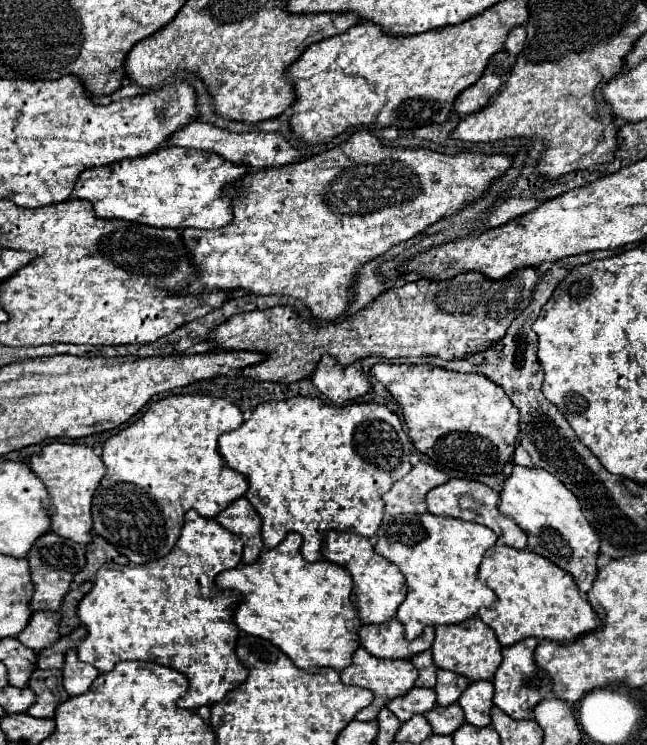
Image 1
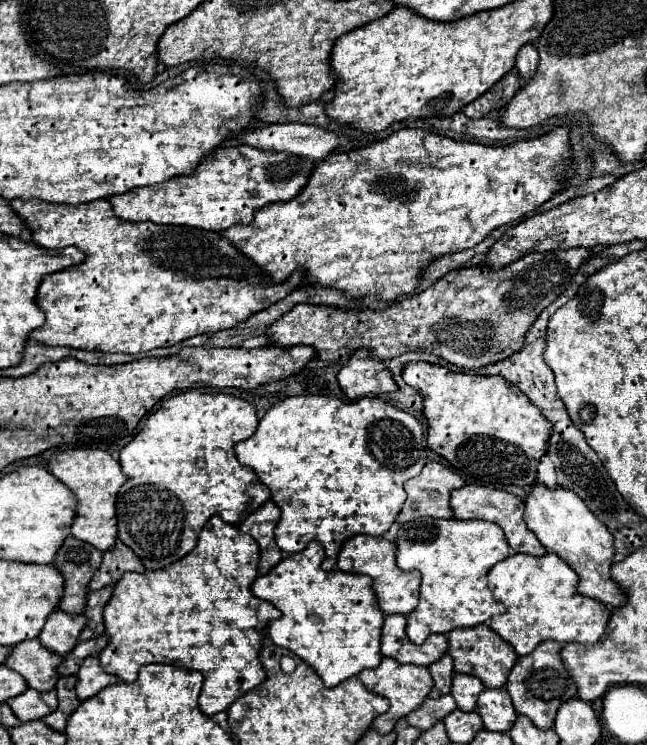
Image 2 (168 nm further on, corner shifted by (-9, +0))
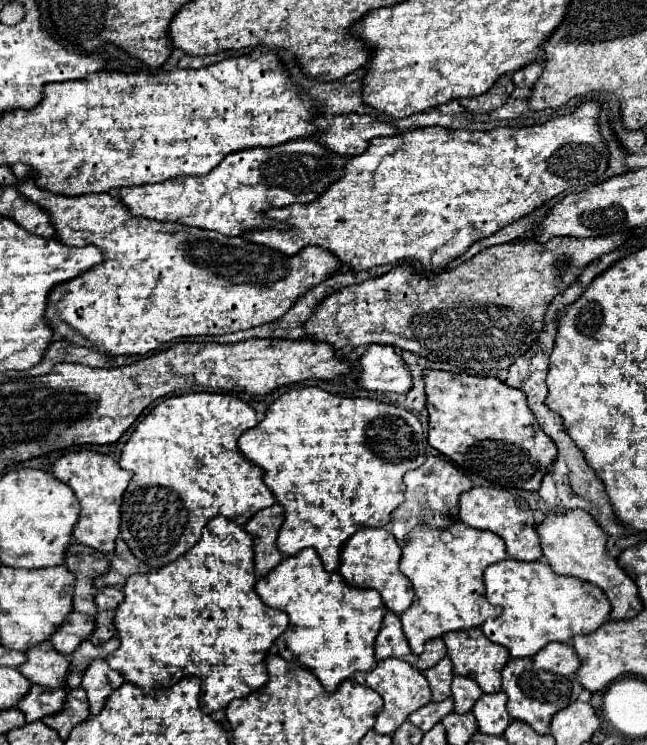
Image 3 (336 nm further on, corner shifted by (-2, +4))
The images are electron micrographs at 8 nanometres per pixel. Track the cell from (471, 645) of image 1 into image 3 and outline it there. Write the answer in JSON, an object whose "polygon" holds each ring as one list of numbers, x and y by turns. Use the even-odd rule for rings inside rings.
{"polygon":[[474,627,470,631,452,631,452,633,446,633,442,639,446,643,448,657,454,663,454,673,456,675,474,679,484,693,498,693,502,689,500,671,504,669,504,665,510,659,508,651,504,647,500,647,500,645,492,643,490,639,486,639,486,635,482,633,482,629,478,629,478,627]]}

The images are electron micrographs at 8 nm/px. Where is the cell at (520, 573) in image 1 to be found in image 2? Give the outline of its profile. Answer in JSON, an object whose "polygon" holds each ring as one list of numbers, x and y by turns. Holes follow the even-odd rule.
{"polygon":[[513,553,505,557,489,571,489,589,495,599,503,601,507,607,505,613,495,613,489,625,515,649,517,655,531,653,547,639,581,645,595,643,605,633,611,615,609,607,577,591,577,575,553,553,543,557]]}

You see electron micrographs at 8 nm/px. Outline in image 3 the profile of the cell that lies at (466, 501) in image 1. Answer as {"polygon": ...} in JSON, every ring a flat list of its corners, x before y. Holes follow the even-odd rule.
{"polygon":[[472,487,472,491,466,491,460,497,460,521,482,531,492,531,498,537,506,541,506,551,510,559,516,561,540,561,542,559,542,547,540,537,536,533,538,517,530,509,528,501,522,497,516,497,508,491,494,489,494,487]]}

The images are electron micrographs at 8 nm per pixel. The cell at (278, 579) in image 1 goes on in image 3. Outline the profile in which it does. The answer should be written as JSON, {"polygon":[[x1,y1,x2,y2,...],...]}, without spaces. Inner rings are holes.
{"polygon":[[306,547,298,555,286,557,256,583,256,593,268,607,282,609,290,617,288,631,276,641,278,655,296,667,310,669,326,691,334,693,356,671,376,667,374,639,388,609,378,591,348,587,338,573,328,573,314,549]]}

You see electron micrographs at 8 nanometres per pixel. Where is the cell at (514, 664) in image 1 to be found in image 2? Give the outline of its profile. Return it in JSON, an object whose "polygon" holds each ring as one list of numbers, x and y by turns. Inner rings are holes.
{"polygon":[[545,641,539,643,535,647,533,653,523,655,515,661,511,673,509,673,509,681,505,685,505,689,509,691,511,699,513,699,513,707,519,715,529,717,537,727,541,729,549,729,553,727,555,721,555,713,557,709,569,701,571,697,577,695,577,687,571,679,571,675,567,673,567,669,561,663,559,651,561,651,561,643,557,641]]}

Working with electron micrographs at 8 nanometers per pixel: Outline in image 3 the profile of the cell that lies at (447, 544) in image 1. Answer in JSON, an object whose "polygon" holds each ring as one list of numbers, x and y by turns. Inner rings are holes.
{"polygon":[[454,523,448,529,414,527,414,531,410,533,410,541,406,541,402,551,404,555,400,559,400,571,410,579,414,587,414,603,408,607,406,613,402,613,400,621,414,655,420,655,424,651,424,643,430,639,442,637,450,631,466,631,472,627,480,627,486,619,498,615,498,609,486,601,482,575,488,565,506,559,506,545,502,537,492,535,490,531,472,529,464,523]]}

